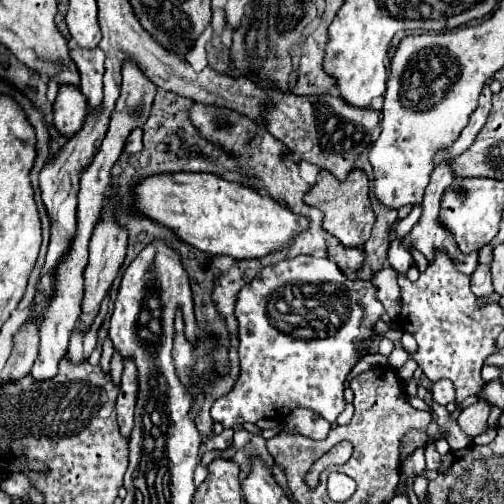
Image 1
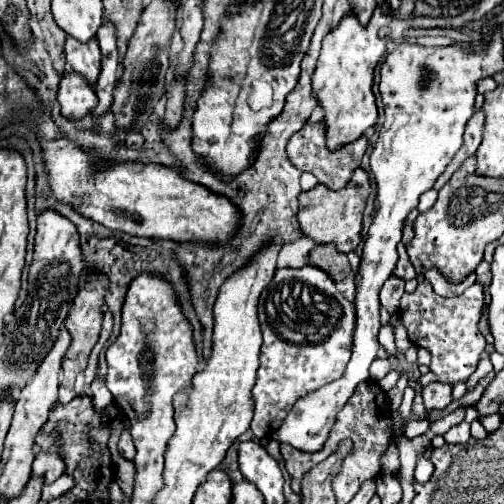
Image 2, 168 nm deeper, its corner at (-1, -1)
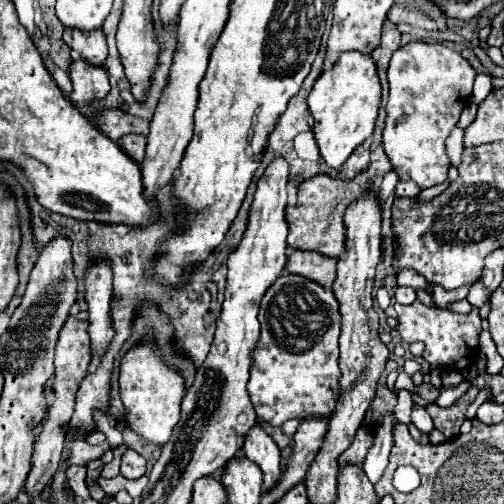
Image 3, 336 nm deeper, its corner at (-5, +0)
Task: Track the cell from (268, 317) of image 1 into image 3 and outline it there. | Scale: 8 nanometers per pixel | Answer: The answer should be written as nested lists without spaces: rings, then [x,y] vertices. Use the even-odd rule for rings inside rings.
[[[285,273],[263,295],[259,307],[259,323],[261,323],[261,337],[251,353],[253,365],[247,383],[247,391],[257,417],[273,427],[281,427],[289,419],[305,419],[311,415],[329,417],[335,409],[335,399],[339,393],[339,377],[341,377],[339,371],[341,315],[333,291],[327,291],[321,285],[311,283],[305,277]]]

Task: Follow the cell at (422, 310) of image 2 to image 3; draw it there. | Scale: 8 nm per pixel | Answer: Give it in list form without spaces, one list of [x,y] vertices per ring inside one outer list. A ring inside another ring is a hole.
[[[415,301],[413,305],[399,305],[395,303],[397,311],[397,331],[403,341],[423,341],[425,351],[423,359],[427,359],[431,365],[439,367],[449,367],[453,371],[463,371],[467,369],[477,353],[479,353],[479,333],[481,333],[481,319],[479,319],[479,309],[473,307],[469,315],[461,313],[451,313],[447,309],[437,309],[437,307],[427,307],[421,301]]]

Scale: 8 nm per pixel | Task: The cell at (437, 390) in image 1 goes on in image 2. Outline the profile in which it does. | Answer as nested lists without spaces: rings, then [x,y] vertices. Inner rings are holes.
[[[433,382],[429,386],[423,388],[423,402],[427,412],[433,408],[445,408],[451,402],[451,386],[449,384],[441,384],[441,382]]]

